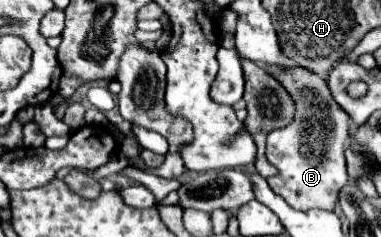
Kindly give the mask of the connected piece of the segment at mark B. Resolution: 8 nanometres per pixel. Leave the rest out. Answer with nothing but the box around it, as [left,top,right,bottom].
[263,65,351,211]

